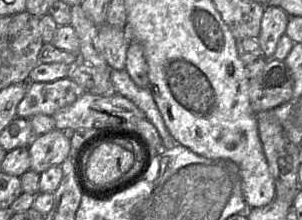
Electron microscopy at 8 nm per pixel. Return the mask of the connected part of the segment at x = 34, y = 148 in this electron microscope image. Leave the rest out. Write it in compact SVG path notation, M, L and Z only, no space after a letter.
M54 129L35 136L29 145L30 169L41 174L52 166L61 166L72 154L69 132Z

